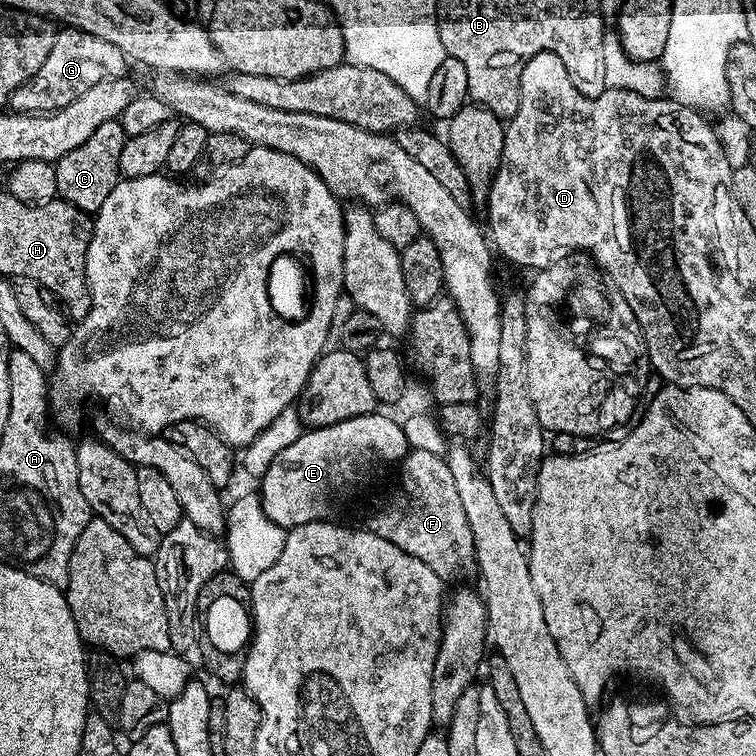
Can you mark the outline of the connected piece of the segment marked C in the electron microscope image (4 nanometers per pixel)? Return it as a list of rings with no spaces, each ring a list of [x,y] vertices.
[[[119,120],[102,122],[82,146],[70,150],[56,165],[56,194],[59,199],[72,204],[80,212],[94,214],[106,202],[110,190],[122,179],[120,174],[120,155],[126,137]]]

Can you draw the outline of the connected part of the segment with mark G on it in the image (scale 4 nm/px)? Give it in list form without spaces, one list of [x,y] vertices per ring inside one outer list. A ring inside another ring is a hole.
[[[61,27],[54,38],[54,46],[50,46],[46,62],[42,62],[42,70],[12,92],[11,111],[21,114],[57,112],[62,106],[70,106],[74,98],[86,94],[90,86],[98,86],[98,82],[112,76],[125,75],[124,64],[125,54],[114,46],[114,42],[106,42],[106,38],[86,34],[77,28]]]

